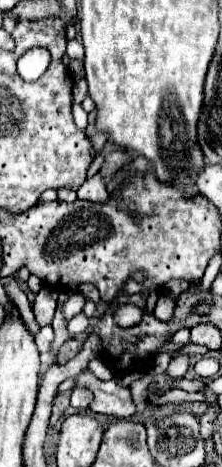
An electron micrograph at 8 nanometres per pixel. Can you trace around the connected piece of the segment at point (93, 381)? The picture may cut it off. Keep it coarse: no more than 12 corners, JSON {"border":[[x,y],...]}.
{"border":[[89,369],[75,387],[95,395],[91,411],[113,417],[135,413],[127,387],[101,381]]}

